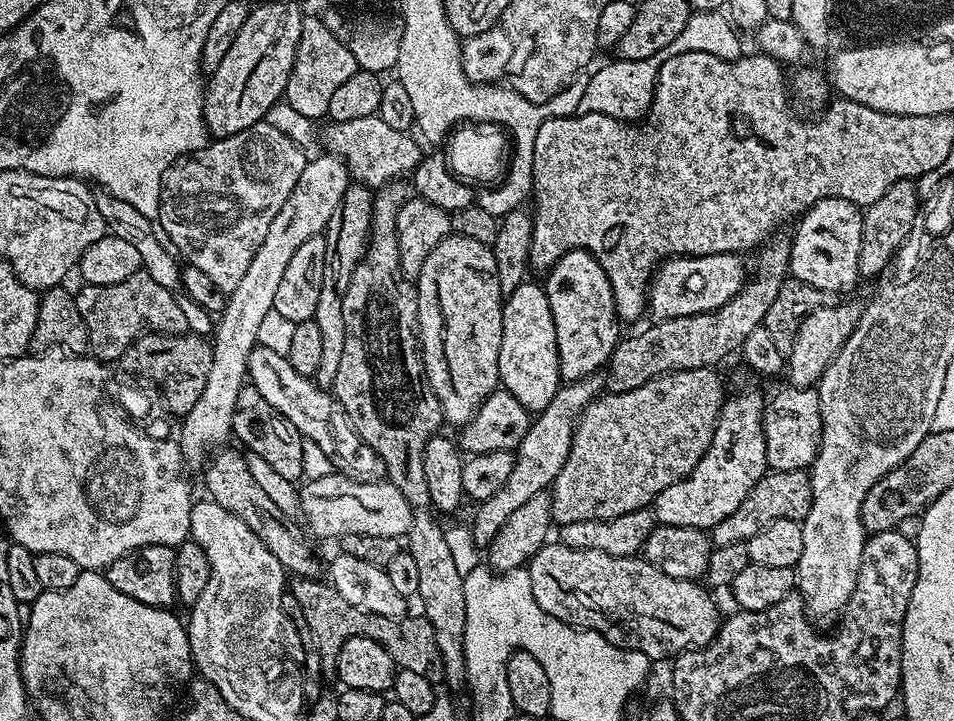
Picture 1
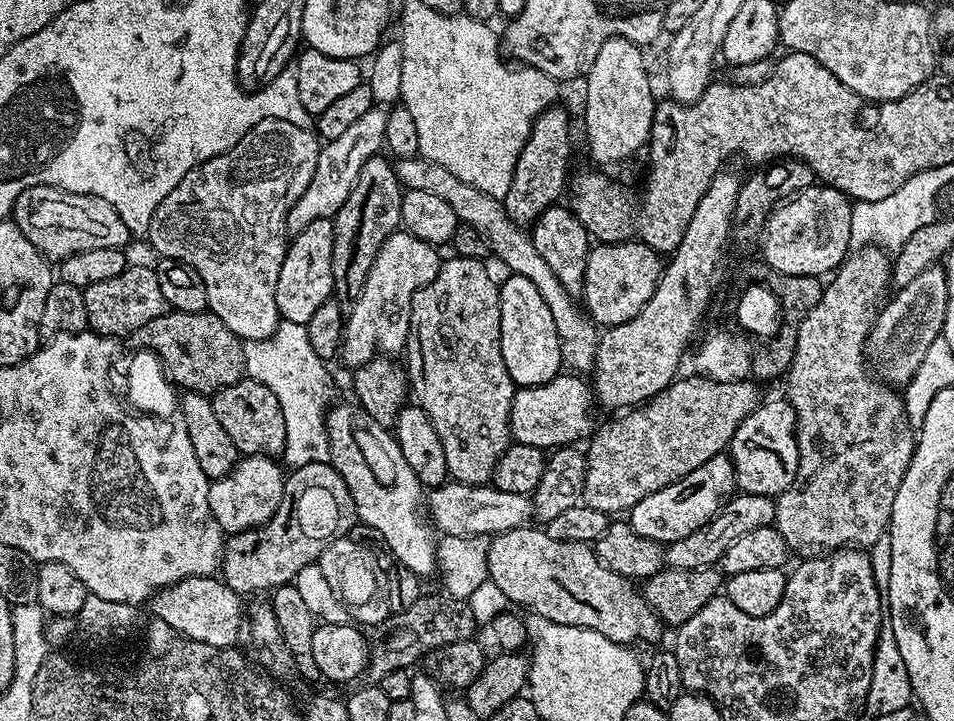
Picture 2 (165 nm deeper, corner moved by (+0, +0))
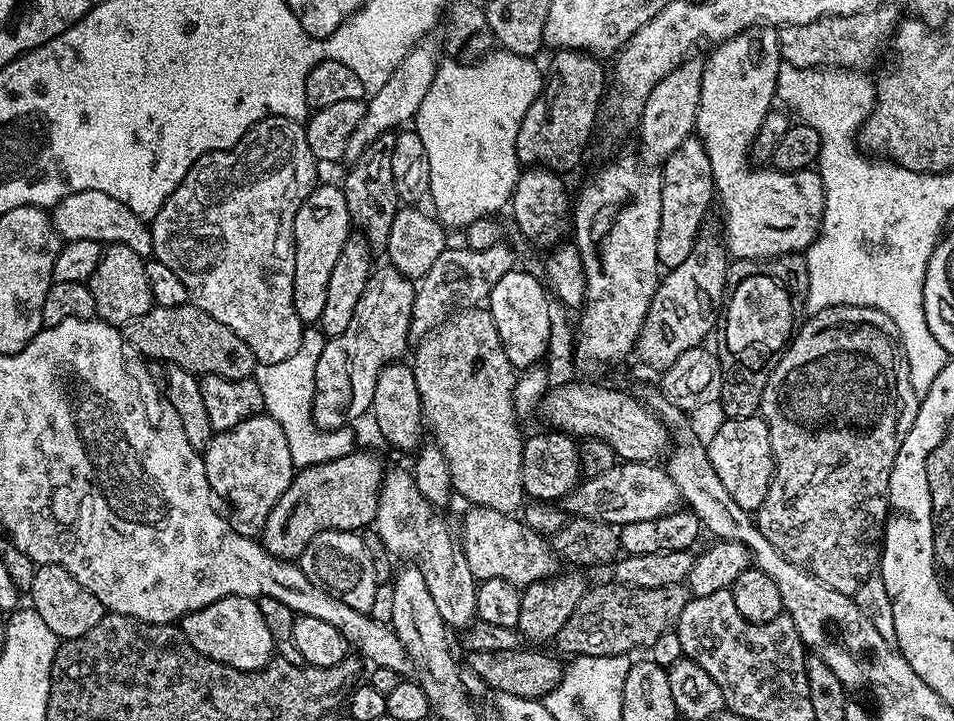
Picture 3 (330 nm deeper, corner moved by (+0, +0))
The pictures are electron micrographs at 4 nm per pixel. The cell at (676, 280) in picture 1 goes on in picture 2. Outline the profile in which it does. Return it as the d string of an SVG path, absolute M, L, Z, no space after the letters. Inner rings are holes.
M628 238L618 244L593 243L588 249L582 293L582 304L592 323L610 329L622 322L630 322L630 318L650 302L661 271L661 253L639 239Z

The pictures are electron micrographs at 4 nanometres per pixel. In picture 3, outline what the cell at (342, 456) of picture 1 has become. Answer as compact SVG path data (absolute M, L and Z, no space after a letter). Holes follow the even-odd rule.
M396 468L385 471L380 484L380 501L374 521L374 531L382 538L393 557L401 556L411 567L422 570L426 586L438 605L438 614L442 614L449 629L471 629L476 620L478 594L477 578L466 562L463 547L452 537L448 524L430 501L422 496L411 471Z

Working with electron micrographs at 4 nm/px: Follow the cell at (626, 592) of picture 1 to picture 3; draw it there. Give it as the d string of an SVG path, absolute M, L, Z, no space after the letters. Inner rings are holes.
M472 506L467 510L469 512L464 516L462 547L466 562L476 575L477 581L502 578L523 590L539 580L557 575L558 557L552 551L551 543L534 530L530 530L530 526L526 526L523 519L479 506Z

